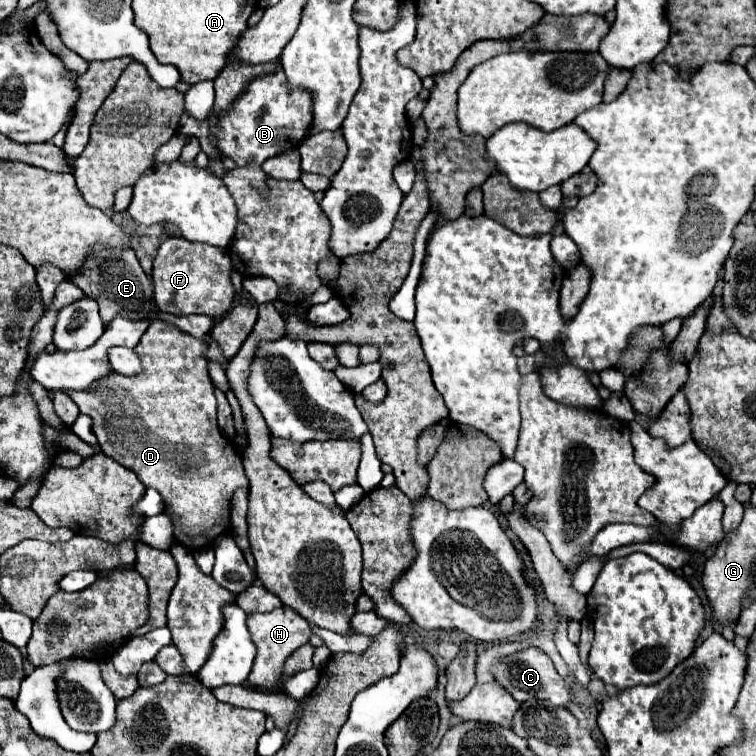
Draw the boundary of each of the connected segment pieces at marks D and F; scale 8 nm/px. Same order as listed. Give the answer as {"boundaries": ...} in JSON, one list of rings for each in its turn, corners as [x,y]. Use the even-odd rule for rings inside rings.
{"boundaries":[[[[156,320],[150,324],[150,328],[144,332],[142,340],[138,342],[138,346],[134,348],[134,352],[140,356],[142,360],[142,370],[138,374],[132,374],[132,376],[124,376],[124,374],[118,374],[118,372],[110,372],[108,376],[104,376],[102,380],[94,382],[88,390],[84,392],[76,392],[76,390],[64,390],[80,408],[80,414],[86,414],[90,416],[94,422],[92,422],[92,428],[94,428],[94,434],[98,436],[98,442],[100,442],[100,448],[104,454],[108,454],[110,458],[114,458],[116,462],[120,462],[122,466],[130,468],[148,488],[156,488],[162,498],[164,498],[164,504],[166,504],[166,514],[172,516],[172,522],[174,522],[174,538],[178,542],[182,542],[182,546],[190,548],[190,550],[198,550],[198,548],[204,548],[204,546],[210,546],[214,544],[214,538],[218,538],[220,534],[226,534],[230,530],[230,500],[232,500],[232,494],[236,488],[242,488],[242,486],[248,486],[248,478],[244,474],[244,468],[242,468],[242,458],[240,454],[234,450],[232,442],[228,438],[224,438],[218,430],[218,422],[216,422],[216,396],[214,396],[214,384],[208,376],[208,370],[206,370],[206,360],[204,360],[204,350],[206,350],[206,344],[204,340],[196,340],[192,336],[186,336],[182,334],[180,330],[176,328],[170,328],[166,326],[164,322]],[[198,540],[204,540],[202,544],[194,544]]],[[[166,238],[154,258],[152,282],[154,302],[162,312],[184,316],[184,314],[206,314],[224,316],[234,302],[234,288],[230,282],[232,260],[228,250],[190,242],[184,238]]]]}

